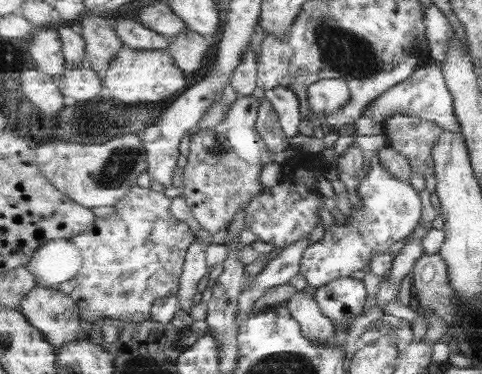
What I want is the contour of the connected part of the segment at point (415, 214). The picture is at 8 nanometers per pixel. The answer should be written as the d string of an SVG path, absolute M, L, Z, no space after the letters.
M379 155L370 159L370 170L366 174L366 179L360 183L359 196L363 207L352 206L351 220L343 226L336 224L333 228L326 229L325 236L320 241L314 242L306 252L301 273L307 278L308 284L318 290L336 279L352 277L356 271L371 267L377 253L391 253L390 247L394 247L398 241L406 237L411 237L420 226L422 213L424 213L424 203L420 198L420 192L414 189L412 183L397 179L390 171L382 167Z

